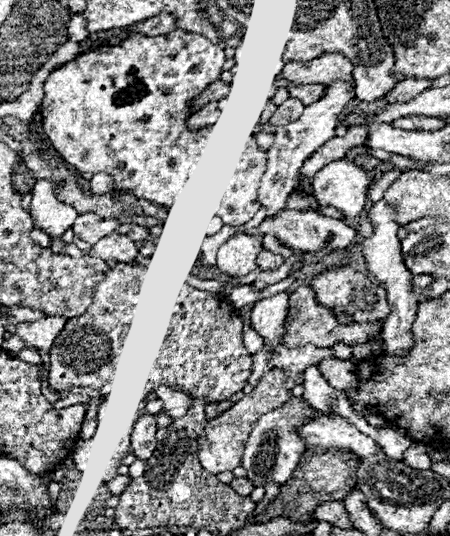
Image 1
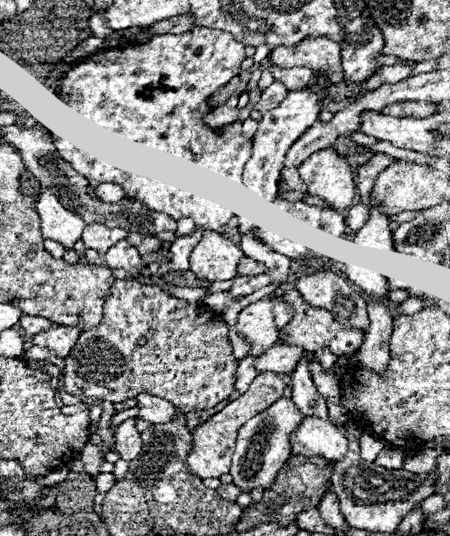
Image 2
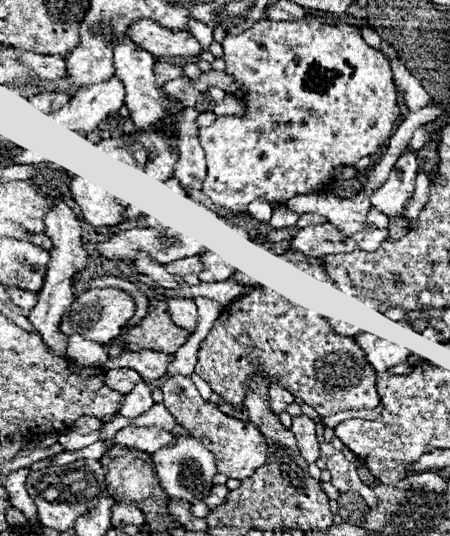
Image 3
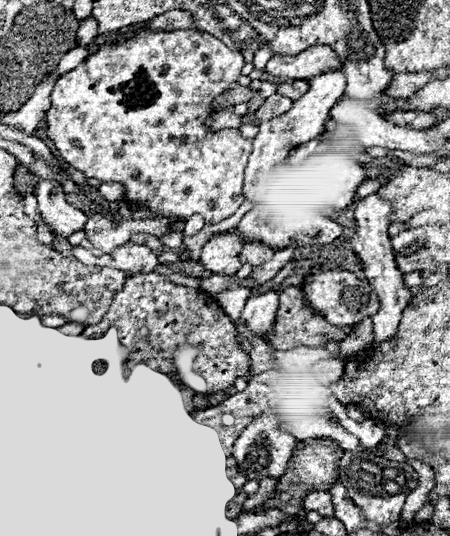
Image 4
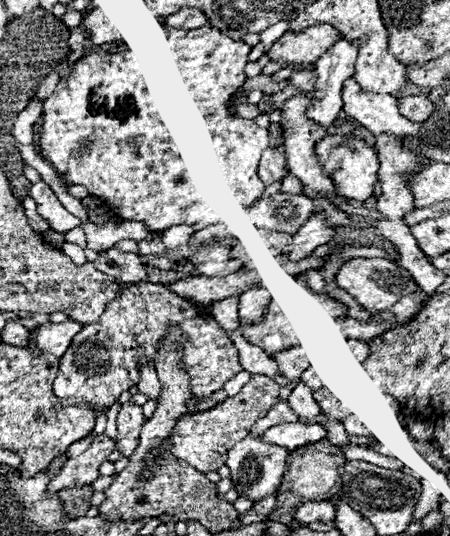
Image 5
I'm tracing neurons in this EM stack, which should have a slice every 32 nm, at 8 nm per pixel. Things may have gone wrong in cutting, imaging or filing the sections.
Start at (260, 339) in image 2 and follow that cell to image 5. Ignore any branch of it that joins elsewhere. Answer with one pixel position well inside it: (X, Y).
(252, 303)

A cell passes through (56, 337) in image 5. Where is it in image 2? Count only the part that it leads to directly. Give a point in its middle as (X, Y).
(60, 340)

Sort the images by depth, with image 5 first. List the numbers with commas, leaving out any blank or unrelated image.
5, 3, 4, 1, 2

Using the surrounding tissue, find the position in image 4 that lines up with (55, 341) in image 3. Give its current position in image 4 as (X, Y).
(387, 320)

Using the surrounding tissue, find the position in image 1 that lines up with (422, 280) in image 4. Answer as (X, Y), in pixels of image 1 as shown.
(432, 282)

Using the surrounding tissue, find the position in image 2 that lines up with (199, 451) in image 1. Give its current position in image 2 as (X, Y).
(184, 454)

